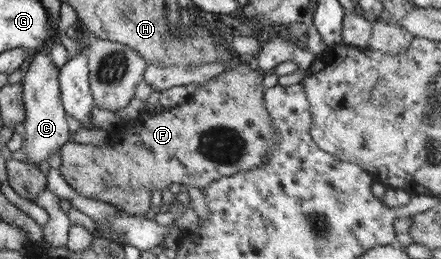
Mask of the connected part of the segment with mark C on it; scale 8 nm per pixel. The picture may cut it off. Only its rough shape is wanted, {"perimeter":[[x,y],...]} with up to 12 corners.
{"perimeter":[[29,56],[21,151],[39,168],[69,141],[58,70]]}

